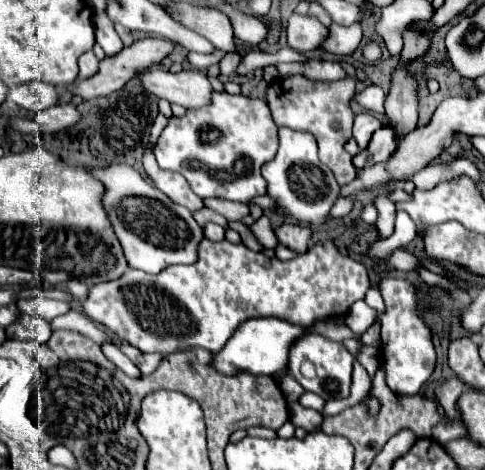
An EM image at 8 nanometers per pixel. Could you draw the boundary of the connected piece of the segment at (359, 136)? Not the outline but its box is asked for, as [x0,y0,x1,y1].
[353,113,383,149]

